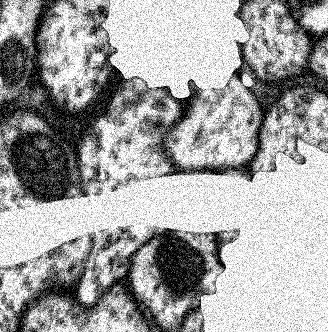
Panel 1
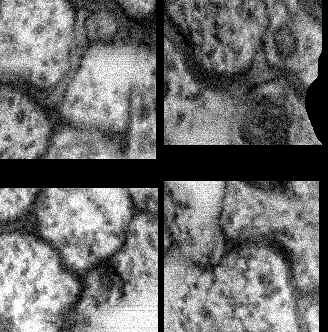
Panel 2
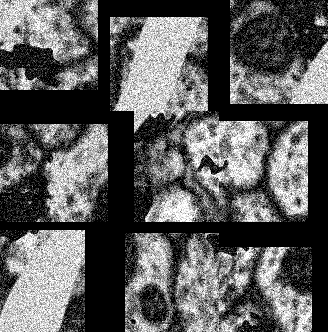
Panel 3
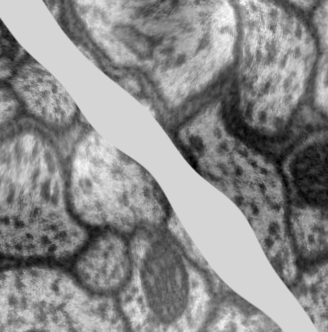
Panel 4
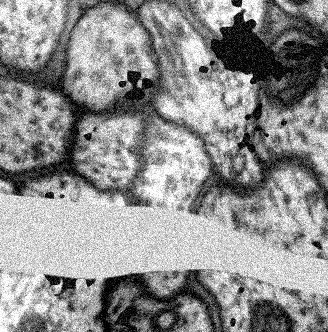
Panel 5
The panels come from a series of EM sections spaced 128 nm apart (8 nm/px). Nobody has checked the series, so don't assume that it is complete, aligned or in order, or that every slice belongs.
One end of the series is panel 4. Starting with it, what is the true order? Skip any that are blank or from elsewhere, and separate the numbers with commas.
4, 1, 3, 5, 2

